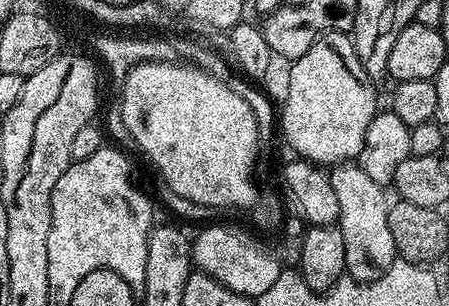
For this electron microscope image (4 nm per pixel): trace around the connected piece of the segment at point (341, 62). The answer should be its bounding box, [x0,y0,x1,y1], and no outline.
[280,30,380,168]

